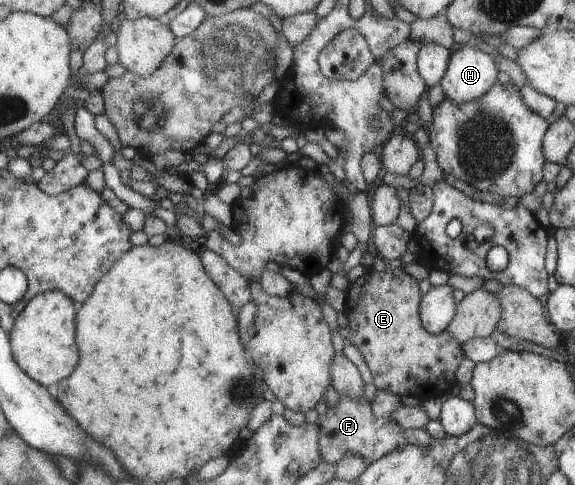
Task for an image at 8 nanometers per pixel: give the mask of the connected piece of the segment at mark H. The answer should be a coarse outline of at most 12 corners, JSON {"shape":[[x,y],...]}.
{"shape":[[466,43],[451,49],[438,83],[460,104],[493,87],[494,57]]}

